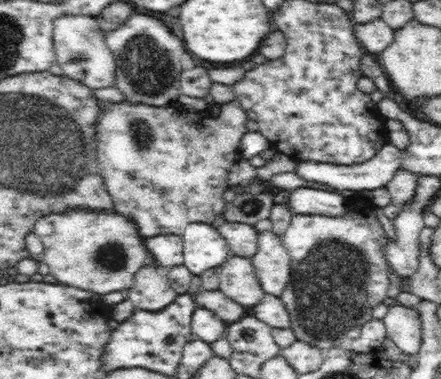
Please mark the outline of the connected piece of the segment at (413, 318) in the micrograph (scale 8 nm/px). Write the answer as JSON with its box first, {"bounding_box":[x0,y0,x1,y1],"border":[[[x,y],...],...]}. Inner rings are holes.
{"bounding_box":[383,301,423,356],"border":[[[389,301],[388,312],[383,318],[386,337],[394,341],[404,354],[409,356],[420,351],[423,342],[423,324],[418,305],[408,308],[397,301]]]}

